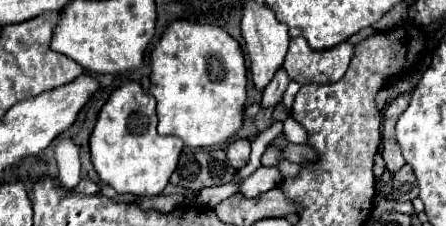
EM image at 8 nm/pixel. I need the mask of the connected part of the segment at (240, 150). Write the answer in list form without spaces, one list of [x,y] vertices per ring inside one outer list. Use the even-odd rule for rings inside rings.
[[[237,139],[227,147],[227,159],[235,169],[241,169],[247,165],[251,153],[251,145],[247,139]]]

